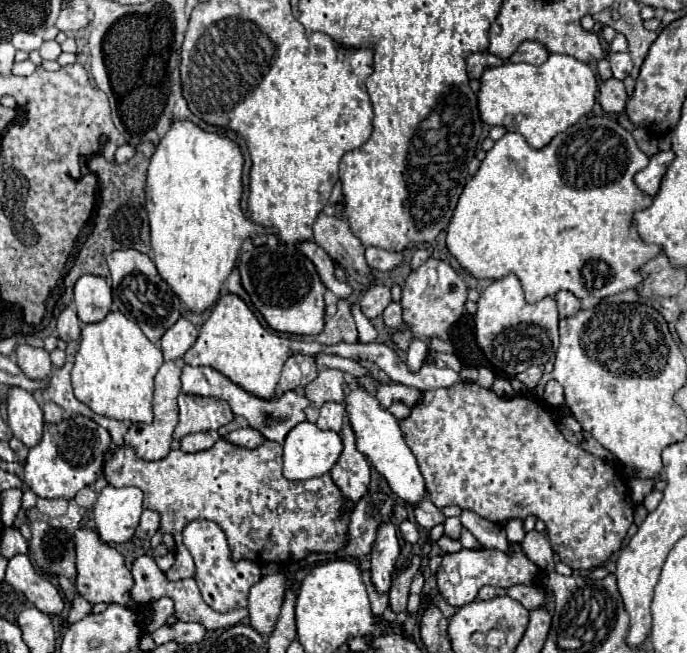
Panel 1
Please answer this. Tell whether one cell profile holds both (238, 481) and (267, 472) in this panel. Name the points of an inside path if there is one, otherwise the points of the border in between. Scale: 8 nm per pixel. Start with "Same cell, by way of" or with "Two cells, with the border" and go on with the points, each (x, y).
Same cell, by way of (245, 469)

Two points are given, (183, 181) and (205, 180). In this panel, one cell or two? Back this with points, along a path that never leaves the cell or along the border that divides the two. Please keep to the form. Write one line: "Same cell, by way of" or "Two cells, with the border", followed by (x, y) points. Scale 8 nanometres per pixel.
Same cell, by way of (200, 166)

